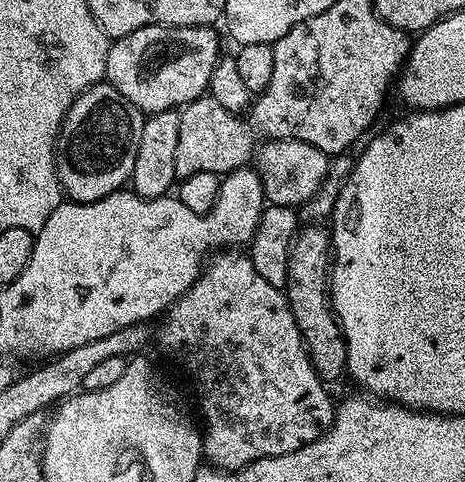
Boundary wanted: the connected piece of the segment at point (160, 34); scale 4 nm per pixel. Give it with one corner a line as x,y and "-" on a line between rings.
163,23
136,29
136,33
111,42
106,79
143,113
181,109
207,94
212,69
220,58
214,30
213,26
165,27

